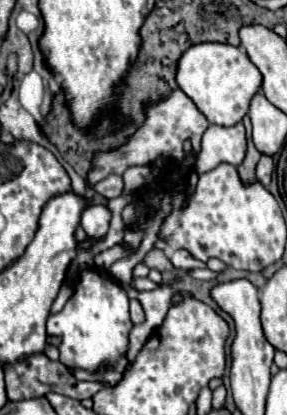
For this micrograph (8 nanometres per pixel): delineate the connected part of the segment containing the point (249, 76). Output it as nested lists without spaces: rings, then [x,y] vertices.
[[[193,44],[179,60],[177,84],[195,102],[195,106],[205,114],[209,124],[235,126],[249,112],[251,98],[261,88],[261,72],[249,60],[247,52],[231,44]]]

